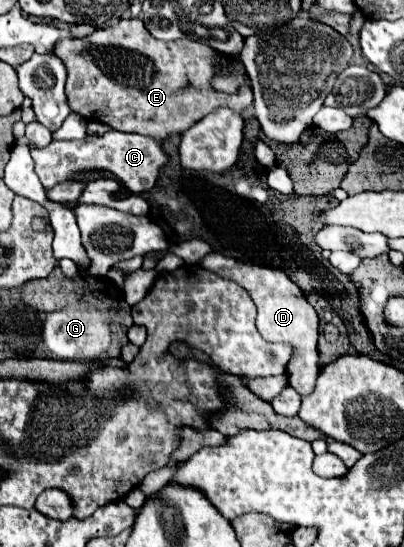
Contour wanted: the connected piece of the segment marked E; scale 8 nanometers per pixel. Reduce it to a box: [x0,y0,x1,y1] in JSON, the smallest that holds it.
[51,17,253,141]

